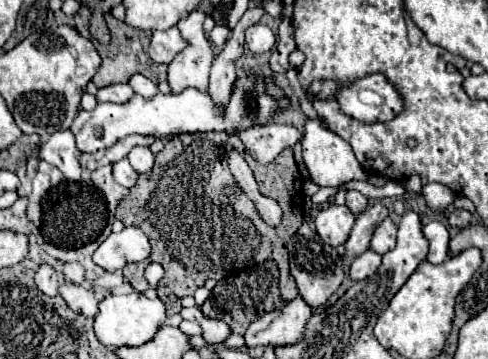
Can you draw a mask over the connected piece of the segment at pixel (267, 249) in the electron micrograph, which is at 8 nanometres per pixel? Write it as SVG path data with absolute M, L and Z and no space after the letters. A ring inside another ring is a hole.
M217 131L177 135L157 153L151 173L139 175L137 185L117 207L117 219L123 221L125 227L139 227L151 241L151 255L141 263L125 265L123 275L137 291L145 291L149 287L143 275L145 267L149 263L159 263L165 269L159 283L169 287L177 297L187 297L203 287L209 277L221 281L227 273L249 270L253 263L273 259L281 271L281 299L291 301L297 295L297 285L289 273L287 243L303 221L297 197L303 197L303 177L292 148L283 150L276 161L261 165L247 153L239 135ZM231 149L237 149L253 169L261 195L279 201L283 221L277 227L269 227L261 219L253 201L231 175L227 165Z

